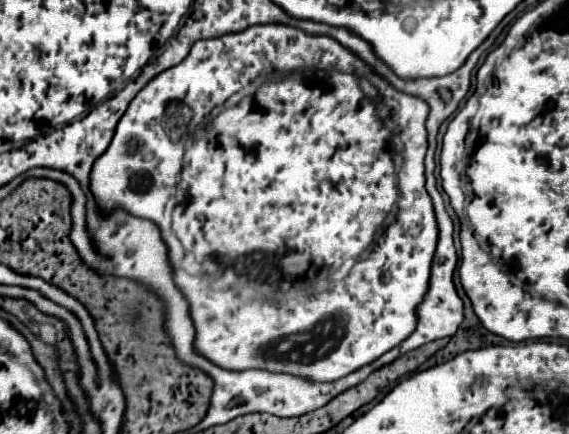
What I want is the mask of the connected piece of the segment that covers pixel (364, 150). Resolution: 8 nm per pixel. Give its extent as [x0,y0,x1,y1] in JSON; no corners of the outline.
[89,25,437,383]

